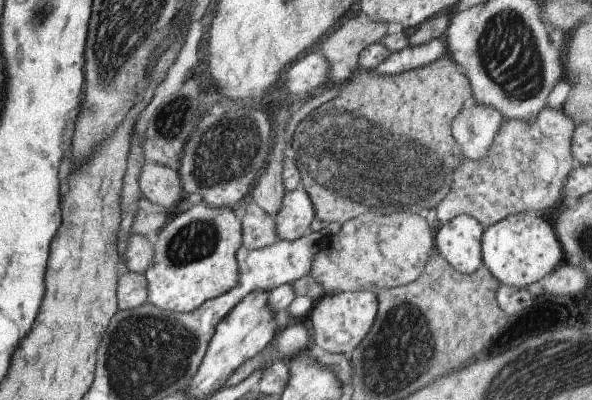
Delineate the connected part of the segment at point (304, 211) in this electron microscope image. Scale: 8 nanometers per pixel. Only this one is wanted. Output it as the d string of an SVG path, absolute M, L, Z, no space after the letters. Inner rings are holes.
M299 184L295 190L286 191L281 201L281 210L275 216L275 234L279 241L293 241L309 232L313 219L312 201L305 188Z

